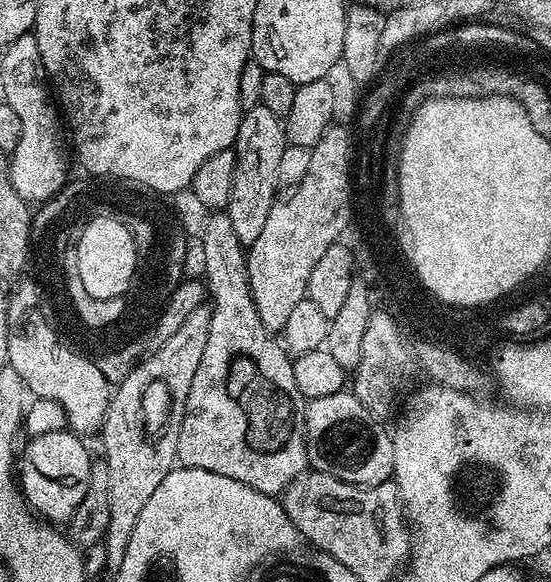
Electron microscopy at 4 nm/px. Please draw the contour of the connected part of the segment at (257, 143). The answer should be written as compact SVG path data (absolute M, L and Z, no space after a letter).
M258 105L242 115L239 134L233 147L236 166L235 177L232 178L232 194L225 209L241 244L253 244L255 239L259 238L260 231L264 229L264 223L271 214L271 206L277 199L275 192L279 189L279 163L286 147L284 125L280 117L271 110Z

